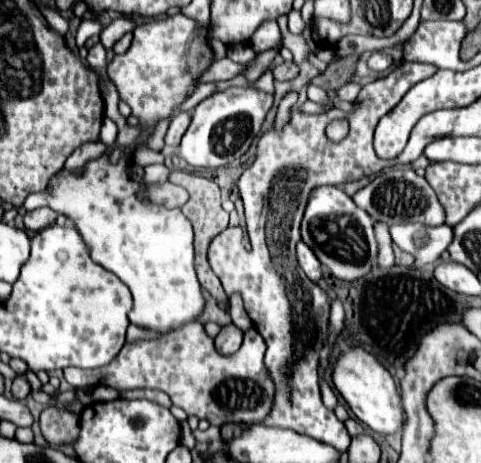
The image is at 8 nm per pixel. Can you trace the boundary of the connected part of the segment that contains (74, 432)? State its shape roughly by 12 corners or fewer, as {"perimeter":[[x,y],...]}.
{"perimeter":[[45,407],[41,433],[51,447],[73,445],[79,419]]}

